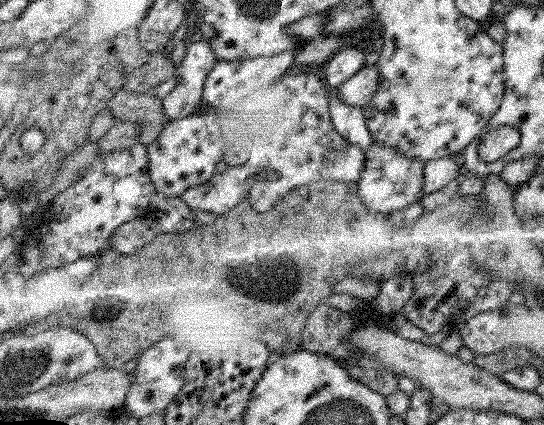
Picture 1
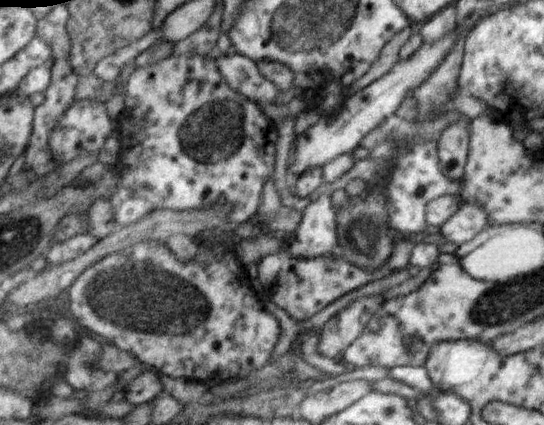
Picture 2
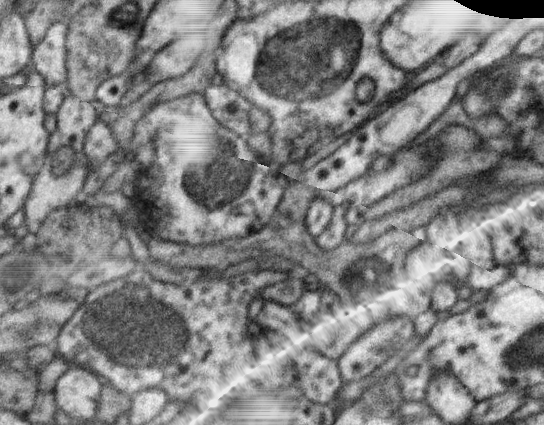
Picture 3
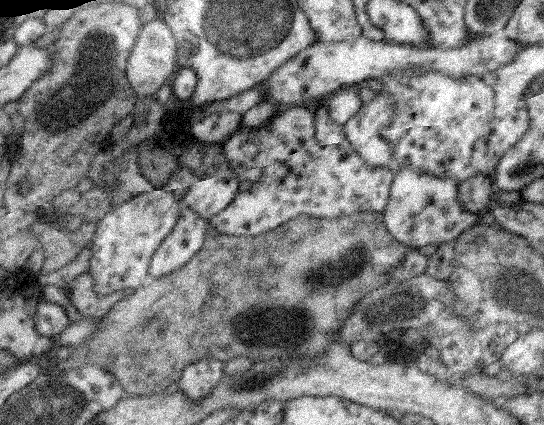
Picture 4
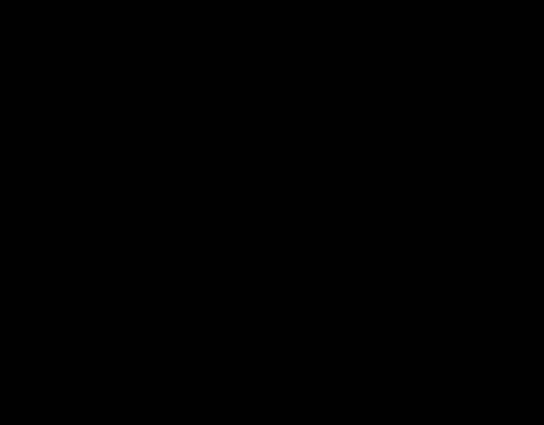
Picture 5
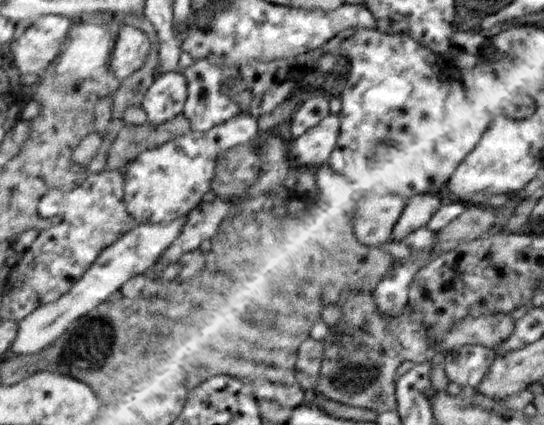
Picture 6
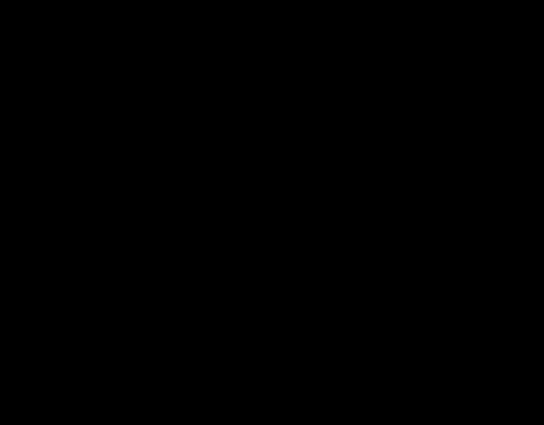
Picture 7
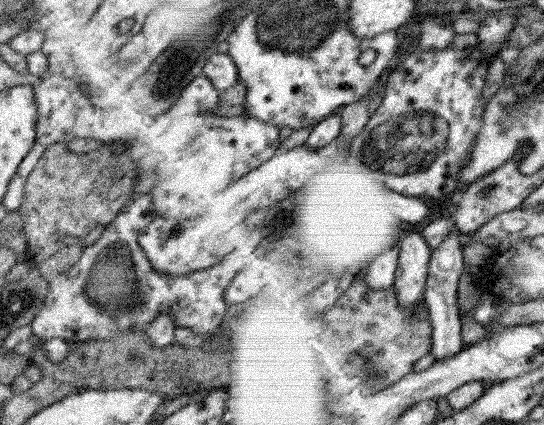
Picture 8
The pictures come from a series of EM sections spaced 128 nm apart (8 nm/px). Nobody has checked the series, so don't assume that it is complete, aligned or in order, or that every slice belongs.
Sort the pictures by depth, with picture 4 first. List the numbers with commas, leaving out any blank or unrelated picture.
4, 1, 6, 8, 3, 2

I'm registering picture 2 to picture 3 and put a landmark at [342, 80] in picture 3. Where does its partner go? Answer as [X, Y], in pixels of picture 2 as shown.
[343, 38]

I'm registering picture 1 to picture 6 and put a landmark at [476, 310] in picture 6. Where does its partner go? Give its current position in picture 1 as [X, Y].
[491, 284]

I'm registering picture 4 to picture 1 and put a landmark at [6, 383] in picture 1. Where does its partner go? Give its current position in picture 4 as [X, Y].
[41, 422]

